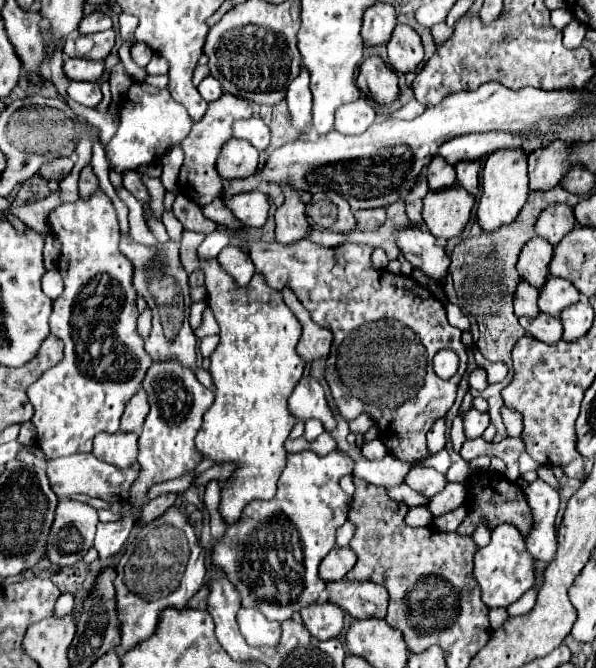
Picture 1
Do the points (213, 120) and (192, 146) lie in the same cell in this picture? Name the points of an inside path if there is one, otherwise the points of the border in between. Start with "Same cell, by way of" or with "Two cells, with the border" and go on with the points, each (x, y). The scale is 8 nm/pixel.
Same cell, by way of (209, 139)

